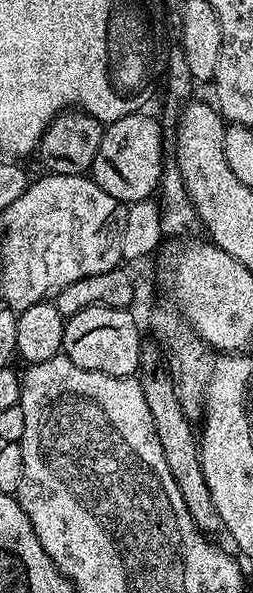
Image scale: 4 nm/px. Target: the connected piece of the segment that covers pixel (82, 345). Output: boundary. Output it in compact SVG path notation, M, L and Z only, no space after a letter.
M89 306L63 322L62 355L81 366L81 370L93 370L110 376L134 377L140 371L140 357L145 341L139 337L140 321L128 309L109 306Z

